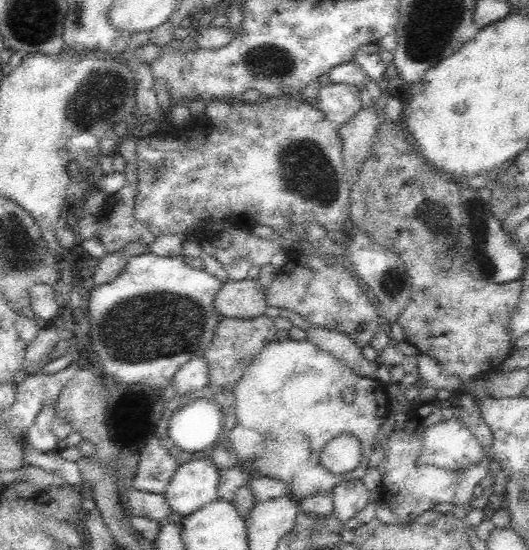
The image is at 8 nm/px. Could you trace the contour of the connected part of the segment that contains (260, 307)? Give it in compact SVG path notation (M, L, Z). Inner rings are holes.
M256 279L222 283L215 295L214 306L222 317L253 319L265 314L266 288Z

